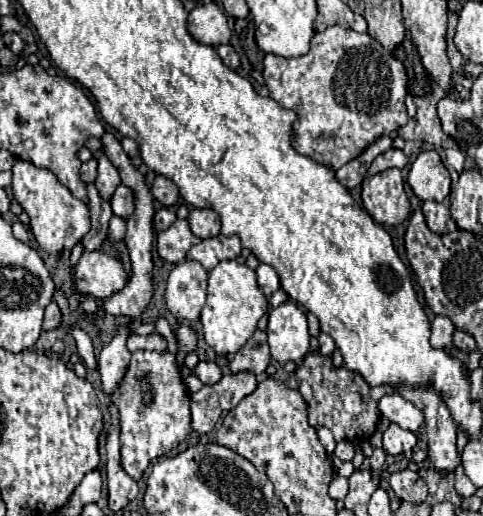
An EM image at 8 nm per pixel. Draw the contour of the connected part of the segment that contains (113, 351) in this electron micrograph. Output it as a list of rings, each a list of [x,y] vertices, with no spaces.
[[[119,324],[113,340],[99,354],[99,374],[101,374],[101,382],[103,382],[103,392],[107,396],[113,394],[113,390],[119,386],[119,382],[129,366],[131,352],[125,346],[127,336],[129,336],[129,326]]]

